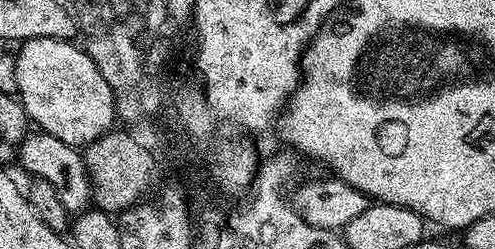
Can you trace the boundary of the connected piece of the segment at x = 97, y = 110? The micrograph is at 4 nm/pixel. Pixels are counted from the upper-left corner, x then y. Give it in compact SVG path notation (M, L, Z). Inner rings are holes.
M32 38L21 41L19 52L16 52L16 93L22 101L22 108L27 117L34 120L39 129L52 138L60 138L60 142L85 146L96 138L100 138L115 127L116 117L112 89L104 82L104 77L97 69L96 62L86 52L85 47L74 45L70 40L57 40L56 38Z

